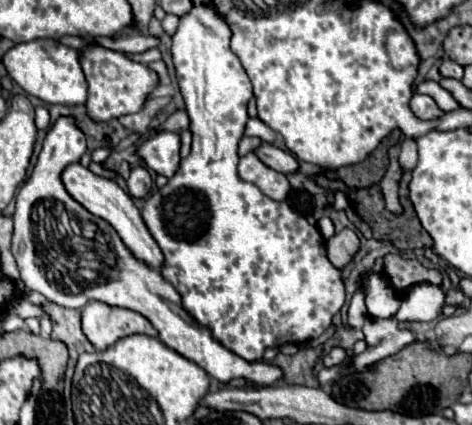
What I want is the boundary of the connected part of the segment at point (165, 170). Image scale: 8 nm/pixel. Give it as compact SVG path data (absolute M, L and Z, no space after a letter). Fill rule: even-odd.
M159 132L155 138L149 138L137 146L139 158L149 170L155 170L161 176L171 178L179 166L179 146L181 138L173 132Z

